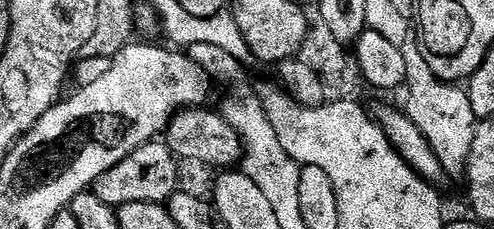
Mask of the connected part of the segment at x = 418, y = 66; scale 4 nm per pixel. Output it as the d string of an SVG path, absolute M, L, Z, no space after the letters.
M417 29L408 30L405 43L401 44L400 48L405 59L406 85L410 88L410 101L404 109L405 114L414 120L414 124L418 124L418 130L426 136L427 142L434 148L445 175L463 175L470 156L470 148L474 144L474 132L478 121L474 116L467 91L434 76L426 58L422 56Z

